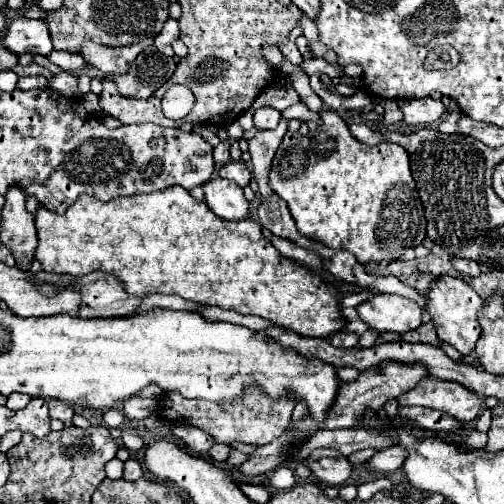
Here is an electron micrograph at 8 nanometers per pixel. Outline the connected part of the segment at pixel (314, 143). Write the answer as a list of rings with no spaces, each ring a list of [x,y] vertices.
[[[335,114],[331,116],[331,120],[327,120],[325,124],[321,122],[319,124],[319,132],[311,138],[301,138],[299,132],[287,132],[275,158],[273,158],[273,166],[271,166],[271,172],[269,172],[269,186],[275,194],[279,194],[287,206],[289,206],[289,212],[297,224],[297,230],[303,234],[303,236],[309,236],[313,240],[319,240],[323,244],[327,244],[329,248],[345,248],[349,252],[355,254],[355,258],[359,260],[359,264],[367,264],[367,262],[393,262],[397,260],[405,248],[415,248],[423,242],[425,238],[425,214],[423,214],[423,204],[419,200],[419,194],[417,194],[417,188],[415,188],[415,182],[413,182],[413,176],[411,176],[411,168],[409,168],[409,156],[407,156],[407,150],[397,146],[397,144],[391,144],[391,142],[381,142],[377,146],[367,146],[367,144],[361,144],[359,140],[355,140],[351,136],[351,132],[347,130],[347,124]]]

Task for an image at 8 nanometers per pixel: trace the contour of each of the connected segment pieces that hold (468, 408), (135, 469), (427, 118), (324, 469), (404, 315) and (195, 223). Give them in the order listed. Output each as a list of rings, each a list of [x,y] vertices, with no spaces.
[[[423,378],[413,390],[397,398],[401,406],[425,406],[433,410],[447,412],[459,422],[471,422],[477,418],[481,402],[475,392],[463,388],[455,382],[445,382],[439,378]]]
[[[129,458],[125,462],[125,472],[123,472],[123,478],[125,480],[139,480],[143,476],[143,470],[141,470],[141,462],[135,460],[135,458]]]
[[[433,98],[409,100],[409,102],[401,102],[399,106],[405,114],[405,124],[409,124],[409,126],[433,124],[445,114],[443,104],[439,100],[433,100]]]
[[[319,448],[307,456],[311,472],[329,486],[341,486],[351,476],[351,462],[333,448]]]
[[[375,294],[357,308],[357,314],[377,332],[405,334],[419,328],[423,322],[421,306],[397,294]]]
[[[179,186],[153,194],[115,198],[109,202],[95,200],[93,196],[79,196],[63,216],[49,212],[47,208],[39,208],[35,212],[35,226],[39,236],[35,258],[41,262],[45,272],[77,277],[95,270],[109,272],[125,284],[127,294],[137,298],[153,292],[175,294],[197,304],[261,316],[309,338],[327,338],[335,332],[343,332],[347,326],[347,320],[341,314],[337,296],[339,290],[335,286],[323,282],[317,272],[281,256],[277,248],[261,234],[261,226],[255,220],[223,220],[215,216],[205,202],[195,200],[185,188]]]

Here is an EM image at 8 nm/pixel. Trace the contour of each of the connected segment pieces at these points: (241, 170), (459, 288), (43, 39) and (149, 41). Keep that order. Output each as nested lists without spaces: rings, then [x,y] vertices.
[[[227,162],[221,166],[219,170],[219,176],[221,178],[227,178],[227,180],[233,180],[237,186],[245,188],[251,180],[251,172],[247,170],[247,166],[243,162]]]
[[[439,276],[435,282],[431,282],[431,288],[427,292],[427,312],[435,324],[437,336],[441,342],[451,344],[455,350],[459,350],[463,356],[469,354],[479,336],[481,336],[481,326],[477,322],[477,314],[483,306],[483,298],[461,278],[453,278],[453,276]]]
[[[17,18],[9,24],[5,36],[3,36],[3,48],[9,52],[21,56],[21,54],[51,54],[51,38],[47,32],[47,24],[43,20],[27,20]]]
[[[145,38],[143,42],[123,46],[123,48],[109,48],[99,46],[95,42],[85,42],[81,56],[93,66],[99,68],[101,74],[125,74],[131,62],[145,50],[153,45],[154,38]]]

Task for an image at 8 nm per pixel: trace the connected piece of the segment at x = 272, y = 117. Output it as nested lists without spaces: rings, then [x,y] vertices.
[[[269,106],[255,110],[255,116],[253,116],[257,130],[271,130],[271,128],[275,128],[279,124],[279,118],[281,118],[281,114],[275,108],[269,108]]]

